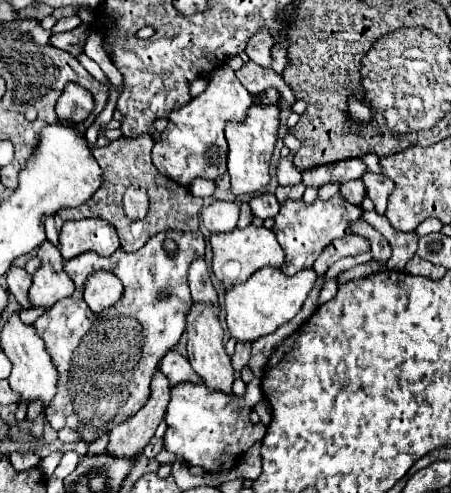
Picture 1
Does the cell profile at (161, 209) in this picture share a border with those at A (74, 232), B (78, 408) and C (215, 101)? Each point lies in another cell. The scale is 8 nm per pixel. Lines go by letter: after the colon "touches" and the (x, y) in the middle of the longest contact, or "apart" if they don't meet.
A: touches (101, 219)
B: touches (154, 235)
C: touches (160, 171)

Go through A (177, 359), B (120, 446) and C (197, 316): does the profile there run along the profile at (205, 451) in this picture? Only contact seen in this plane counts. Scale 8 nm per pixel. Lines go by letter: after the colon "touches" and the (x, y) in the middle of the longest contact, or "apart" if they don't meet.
A: touches (188, 382)
B: touches (168, 403)
C: touches (216, 390)

